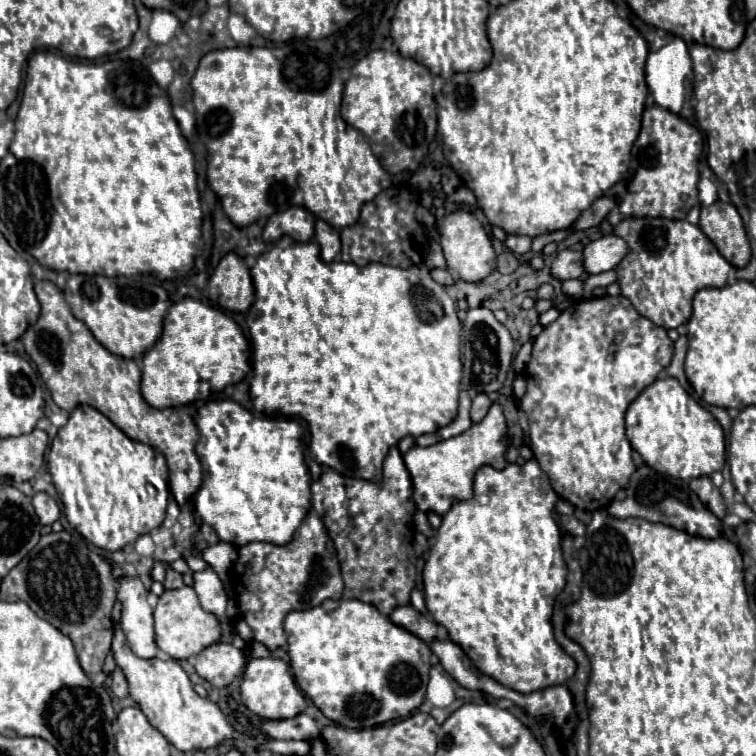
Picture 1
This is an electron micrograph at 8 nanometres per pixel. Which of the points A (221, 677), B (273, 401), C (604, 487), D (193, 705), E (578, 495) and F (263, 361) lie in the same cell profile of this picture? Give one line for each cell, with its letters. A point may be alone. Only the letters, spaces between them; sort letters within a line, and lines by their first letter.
A
B F
C E
D

